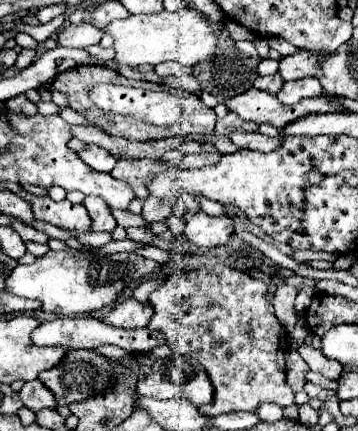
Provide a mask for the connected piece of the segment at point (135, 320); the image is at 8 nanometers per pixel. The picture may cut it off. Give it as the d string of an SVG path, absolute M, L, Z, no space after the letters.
M134 297L124 299L118 303L108 317L104 317L104 323L112 327L124 327L124 329L136 329L136 327L146 327L154 309L150 303L140 303Z

